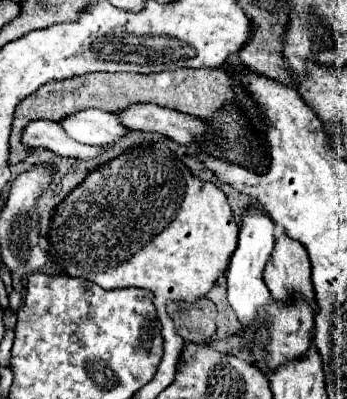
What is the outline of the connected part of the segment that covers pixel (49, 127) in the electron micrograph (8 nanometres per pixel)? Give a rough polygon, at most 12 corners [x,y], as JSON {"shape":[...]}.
{"shape":[[29,122],[25,148],[89,160],[99,146],[79,144],[57,122]]}

